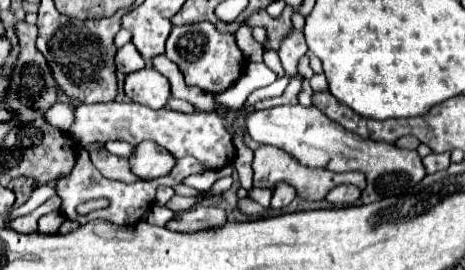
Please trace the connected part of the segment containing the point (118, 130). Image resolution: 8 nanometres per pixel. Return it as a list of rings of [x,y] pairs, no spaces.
[[[103,103],[103,105],[75,105],[73,107],[73,115],[75,115],[75,121],[69,129],[71,137],[77,141],[79,147],[87,147],[91,143],[99,143],[99,145],[105,145],[107,141],[127,141],[127,143],[133,143],[133,145],[139,145],[143,141],[155,141],[157,145],[165,147],[173,157],[185,157],[185,155],[191,155],[195,157],[199,163],[205,165],[205,169],[221,169],[225,165],[229,165],[233,159],[235,159],[235,147],[233,147],[233,141],[231,141],[231,133],[227,131],[227,123],[231,123],[239,113],[235,111],[227,111],[225,117],[217,115],[217,113],[191,113],[191,115],[185,115],[185,113],[177,113],[177,111],[169,111],[169,109],[149,109],[145,105],[139,105],[139,103]]]

